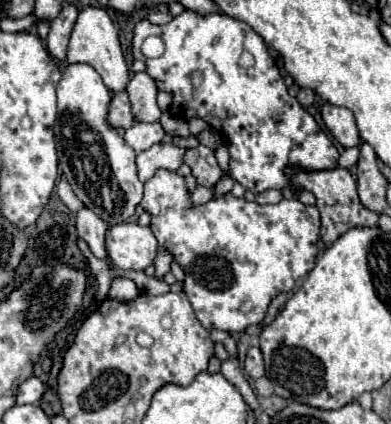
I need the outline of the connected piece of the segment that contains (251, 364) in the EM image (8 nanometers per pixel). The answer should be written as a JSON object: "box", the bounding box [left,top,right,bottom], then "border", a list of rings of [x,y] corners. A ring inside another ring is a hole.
{"box":[244,347,264,379],"border":[[[250,347],[248,353],[246,353],[246,361],[244,361],[244,371],[258,379],[264,375],[264,361],[262,361],[262,351],[260,347]]]}

